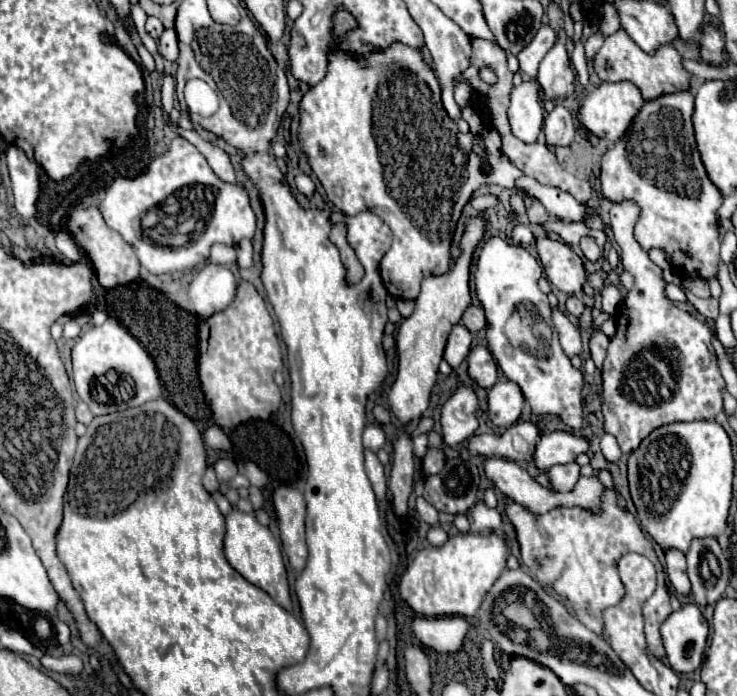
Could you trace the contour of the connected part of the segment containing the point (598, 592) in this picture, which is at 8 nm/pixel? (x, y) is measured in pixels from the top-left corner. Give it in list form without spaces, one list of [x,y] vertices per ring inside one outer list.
[[[614,487],[604,489],[600,513],[592,513],[590,509],[582,509],[582,507],[556,507],[544,515],[534,515],[526,507],[518,505],[514,499],[506,499],[506,517],[514,525],[516,541],[520,545],[520,559],[522,565],[528,569],[528,573],[542,587],[550,587],[560,597],[560,601],[568,609],[572,609],[574,617],[602,639],[608,639],[604,635],[602,613],[606,607],[612,607],[622,599],[622,581],[616,569],[620,555],[634,551],[648,557],[658,571],[658,589],[654,591],[654,597],[646,601],[644,633],[650,653],[662,659],[666,651],[662,645],[660,627],[672,613],[670,593],[664,581],[664,567],[658,561],[652,543],[642,533],[634,515],[628,509],[622,509],[616,497],[618,491]]]

